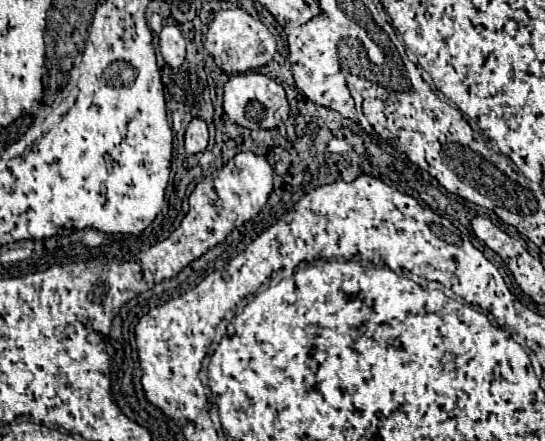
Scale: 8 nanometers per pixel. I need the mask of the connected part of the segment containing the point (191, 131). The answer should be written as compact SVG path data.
M193 118L185 132L185 152L187 154L203 152L207 148L207 140L209 140L207 124L201 118Z

